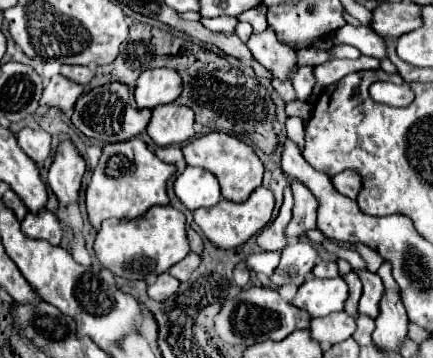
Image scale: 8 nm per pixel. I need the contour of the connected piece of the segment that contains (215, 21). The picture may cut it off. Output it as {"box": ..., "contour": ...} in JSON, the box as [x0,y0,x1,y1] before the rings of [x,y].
{"box":[201,16,237,34],"contour":[[[219,16],[219,18],[201,18],[201,24],[217,34],[233,34],[235,26],[237,26],[237,18],[231,16]]]}

